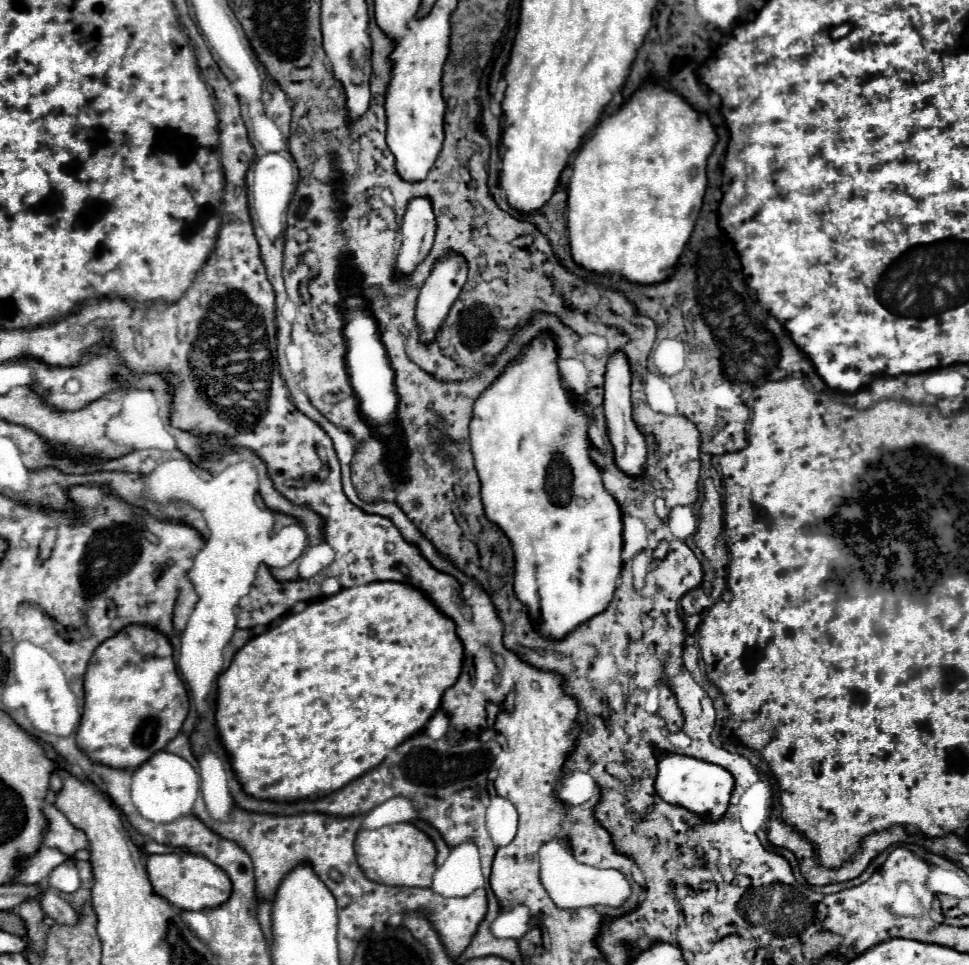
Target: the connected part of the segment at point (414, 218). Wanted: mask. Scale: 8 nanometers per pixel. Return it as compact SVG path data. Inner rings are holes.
M414 198L402 222L402 246L396 258L396 278L410 276L432 248L436 232L434 212L428 198Z

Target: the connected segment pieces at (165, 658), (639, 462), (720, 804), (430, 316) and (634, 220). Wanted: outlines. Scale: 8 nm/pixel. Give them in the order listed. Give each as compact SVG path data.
M126 626L96 648L84 676L84 692L86 702L82 724L76 732L76 744L92 762L118 770L136 770L148 756L164 750L164 746L180 732L188 714L188 696L176 674L172 646L166 636L148 626Z
M622 352L612 354L608 360L608 366L606 366L606 382L604 382L604 416L606 416L608 438L614 448L616 466L630 478L642 478L646 472L646 440L632 420L630 380L632 380L632 376L630 376L626 354L622 354Z
M658 752L656 754L656 766L658 766L658 774L656 774L656 794L670 802L670 804L680 804L684 808L688 808L690 812L696 812L702 818L708 820L718 820L722 818L722 814L728 808L728 800L730 800L730 792L734 788L734 778L728 770L724 770L722 766L698 760L698 758L690 758L684 754L674 754L674 752Z
M450 252L448 256L444 256L442 260L438 260L428 276L428 280L424 282L420 296L418 296L418 306L416 306L416 328L418 328L418 338L424 344L430 344L436 334L440 332L450 306L454 304L454 300L458 298L462 286L466 282L466 262L460 254Z
M644 84L616 114L612 114L610 118L604 118L604 122L598 124L598 128L594 128L594 136L590 136L582 150L574 156L572 162L572 178L568 184L568 240L570 240L570 252L572 258L578 266L596 272L596 274L614 274L618 272L624 280L632 282L632 284L658 284L668 280L668 276L672 276L672 272L676 270L676 262L692 234L696 216L700 212L702 206L702 198L704 198L704 190L706 190L706 160L712 152L716 144L716 132L708 120L706 114L696 112L688 102L684 102L678 94L668 92L660 86L654 84Z

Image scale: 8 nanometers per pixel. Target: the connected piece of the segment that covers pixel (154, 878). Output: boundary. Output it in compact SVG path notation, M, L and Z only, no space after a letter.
M188 852L148 856L146 874L150 878L154 894L158 894L160 898L164 898L166 902L170 902L180 910L204 910L204 908L220 906L228 900L232 892L232 882L222 868L216 868L216 864L212 864L204 856L196 856Z

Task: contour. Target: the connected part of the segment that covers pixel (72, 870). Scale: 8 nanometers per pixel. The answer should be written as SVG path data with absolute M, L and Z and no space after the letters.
M66 860L64 864L56 866L52 874L48 876L48 886L56 888L58 892L76 892L80 888L82 880L78 876L76 864L72 860Z

